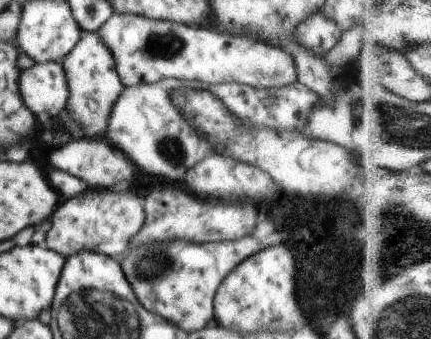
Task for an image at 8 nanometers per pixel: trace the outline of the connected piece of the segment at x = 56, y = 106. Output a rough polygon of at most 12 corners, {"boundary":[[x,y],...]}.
{"boundary":[[62,62],[19,75],[19,95],[38,122],[65,111]]}

